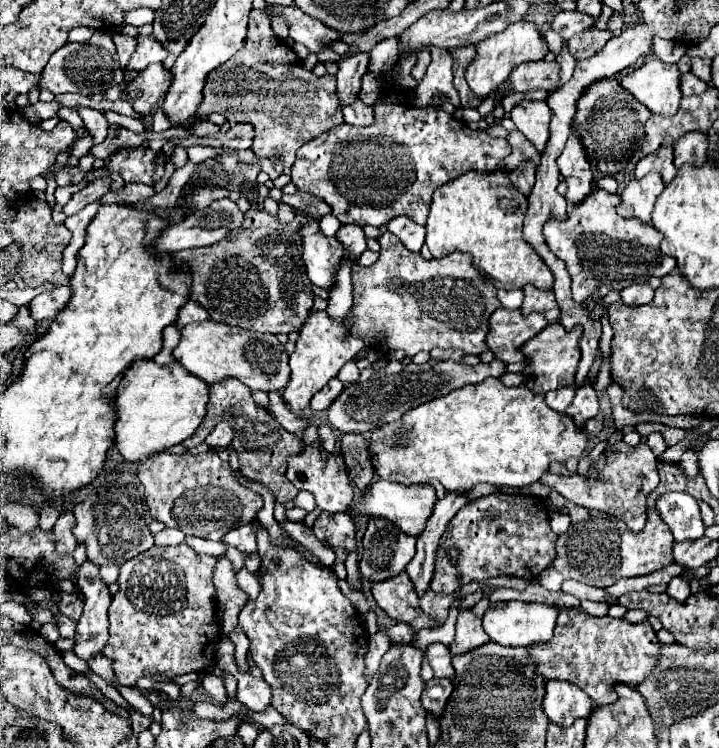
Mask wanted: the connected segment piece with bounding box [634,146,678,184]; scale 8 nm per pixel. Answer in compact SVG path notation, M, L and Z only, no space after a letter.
M660 148L654 154L644 156L640 162L637 163L634 170L635 179L640 180L647 175L651 170L656 170L664 184L670 184L674 180L674 176L678 174L678 170L674 168L674 156L672 156L672 148Z

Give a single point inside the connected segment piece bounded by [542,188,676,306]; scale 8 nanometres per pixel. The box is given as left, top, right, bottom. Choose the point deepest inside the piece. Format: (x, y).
(603, 252)

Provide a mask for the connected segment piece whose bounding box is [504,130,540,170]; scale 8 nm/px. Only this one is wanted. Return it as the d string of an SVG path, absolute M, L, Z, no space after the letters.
M512 130L506 140L508 140L510 148L512 148L512 154L504 160L506 168L514 170L520 162L526 162L526 160L532 160L534 164L540 162L540 152L530 144L530 140L526 140L526 136L522 136L522 132Z

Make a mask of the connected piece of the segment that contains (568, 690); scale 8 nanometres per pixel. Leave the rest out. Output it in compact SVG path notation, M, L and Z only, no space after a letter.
M550 680L546 684L544 712L550 722L558 722L562 728L570 726L576 718L588 718L592 714L592 700L576 684Z

